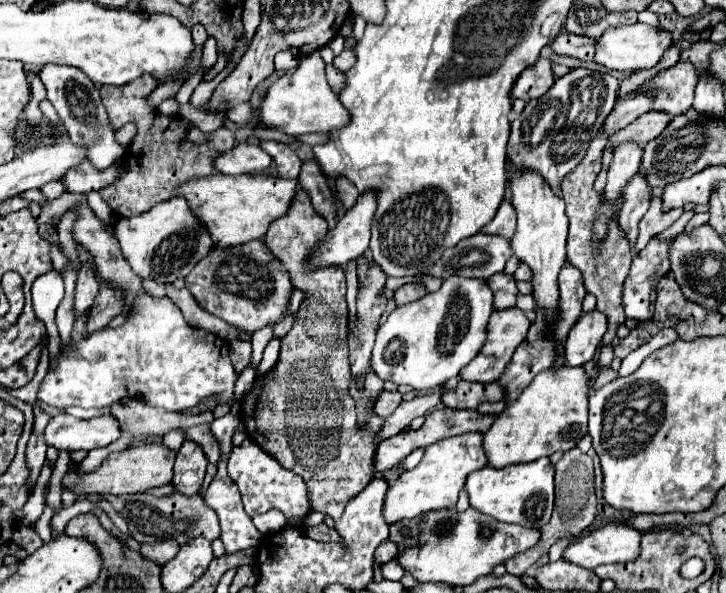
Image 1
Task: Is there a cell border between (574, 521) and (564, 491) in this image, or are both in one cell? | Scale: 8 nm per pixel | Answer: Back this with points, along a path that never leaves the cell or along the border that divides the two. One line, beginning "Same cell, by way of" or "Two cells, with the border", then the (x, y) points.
Same cell, by way of (567, 509)

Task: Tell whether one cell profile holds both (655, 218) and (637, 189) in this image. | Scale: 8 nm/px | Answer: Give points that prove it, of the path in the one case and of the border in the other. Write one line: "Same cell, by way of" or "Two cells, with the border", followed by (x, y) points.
Two cells, with the border (634, 248), (634, 243), (637, 241), (639, 233), (639, 222), (647, 213), (649, 200), (652, 197)

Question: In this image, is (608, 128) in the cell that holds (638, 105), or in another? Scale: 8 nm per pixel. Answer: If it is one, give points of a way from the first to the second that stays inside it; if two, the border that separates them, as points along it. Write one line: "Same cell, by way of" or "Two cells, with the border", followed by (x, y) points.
Same cell, by way of (621, 112)

